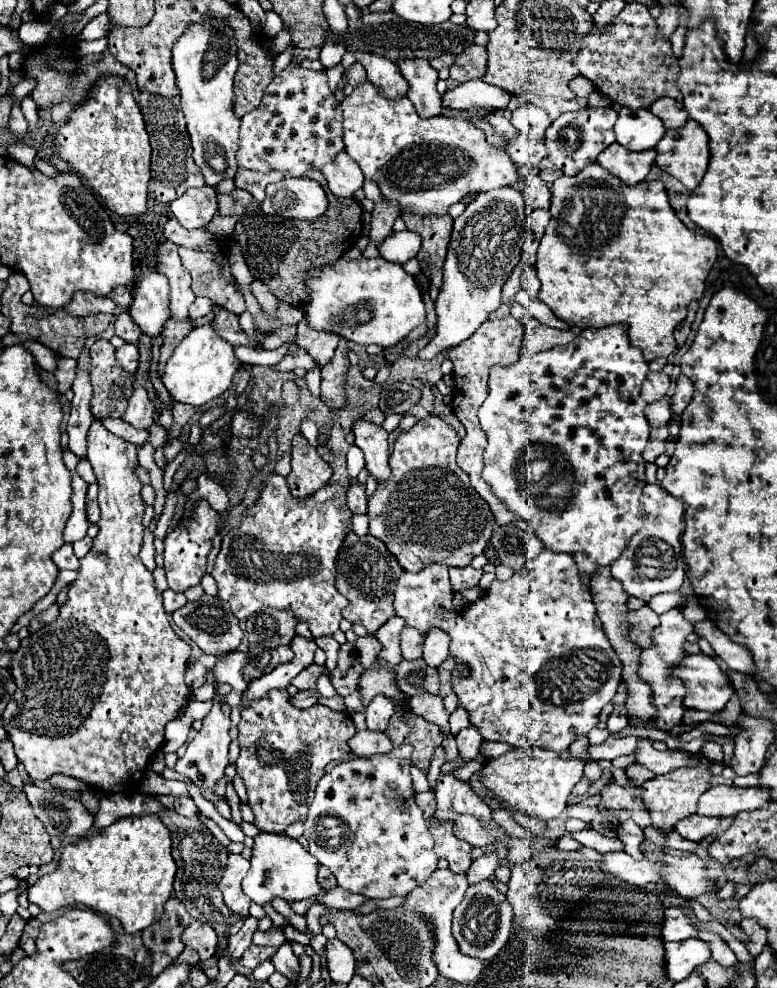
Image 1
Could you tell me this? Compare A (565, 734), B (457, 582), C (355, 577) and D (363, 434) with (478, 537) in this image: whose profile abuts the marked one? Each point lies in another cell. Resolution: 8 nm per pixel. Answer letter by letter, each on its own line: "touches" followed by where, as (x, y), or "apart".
A: touches (427, 565)
B: touches (459, 566)
C: touches (388, 550)
D: touches (389, 470)

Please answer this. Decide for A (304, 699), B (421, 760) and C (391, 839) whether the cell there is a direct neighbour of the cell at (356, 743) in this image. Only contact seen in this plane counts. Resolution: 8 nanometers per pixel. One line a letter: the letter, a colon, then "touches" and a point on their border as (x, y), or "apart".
A: apart
B: touches (388, 739)
C: touches (374, 754)

